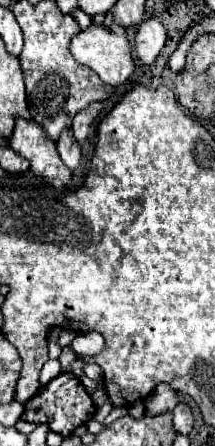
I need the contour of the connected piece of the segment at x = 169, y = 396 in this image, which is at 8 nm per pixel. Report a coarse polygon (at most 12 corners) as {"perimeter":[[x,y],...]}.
{"perimeter":[[158,385],[146,399],[148,415],[162,415],[176,407],[176,391]]}

